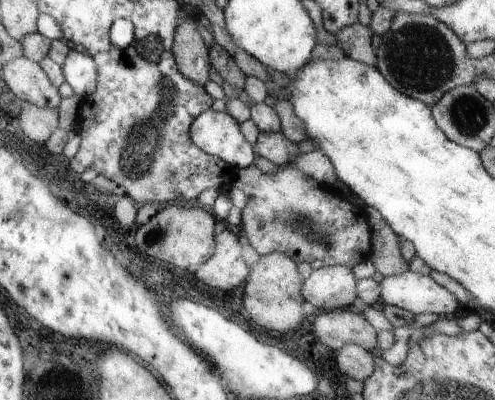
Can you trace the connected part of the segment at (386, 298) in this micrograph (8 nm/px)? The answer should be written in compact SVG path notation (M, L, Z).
M405 271L402 275L388 276L379 283L380 304L396 306L414 315L434 313L454 317L460 301L448 289L440 286L429 275Z

